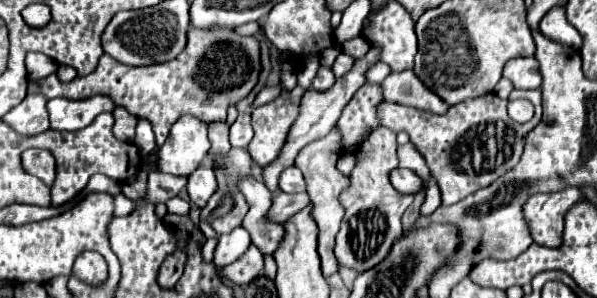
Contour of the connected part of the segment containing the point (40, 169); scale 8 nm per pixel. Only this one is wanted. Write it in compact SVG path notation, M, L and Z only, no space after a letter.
M30 148L23 151L21 165L27 173L39 177L45 185L51 185L55 179L55 159L48 150Z

